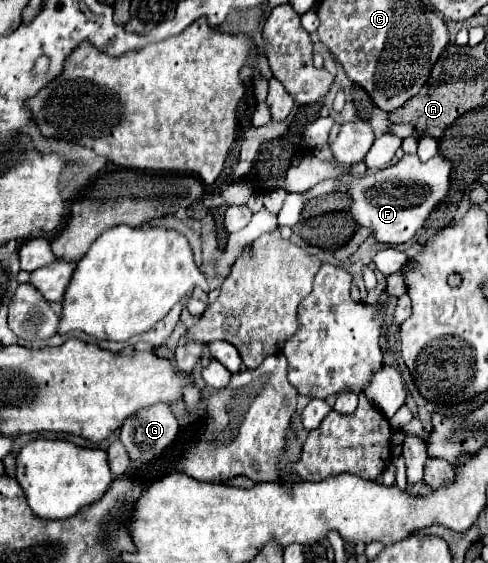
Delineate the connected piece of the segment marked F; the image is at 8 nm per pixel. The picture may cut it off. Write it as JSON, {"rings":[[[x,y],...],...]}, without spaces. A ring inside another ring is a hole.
{"rings":[[[441,154],[423,162],[419,156],[403,156],[397,164],[377,170],[365,178],[351,180],[347,192],[353,198],[351,214],[359,226],[371,228],[373,236],[383,244],[409,242],[419,228],[425,226],[429,214],[445,202],[451,192],[453,164]]]}

